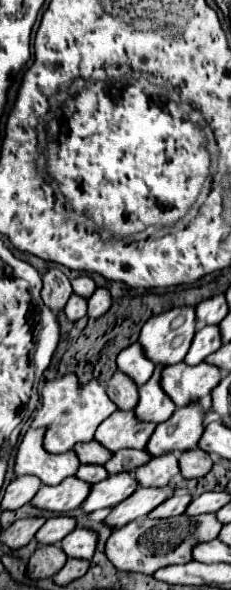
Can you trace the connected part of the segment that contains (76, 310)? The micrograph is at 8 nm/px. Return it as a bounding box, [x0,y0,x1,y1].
[65,295,87,321]

